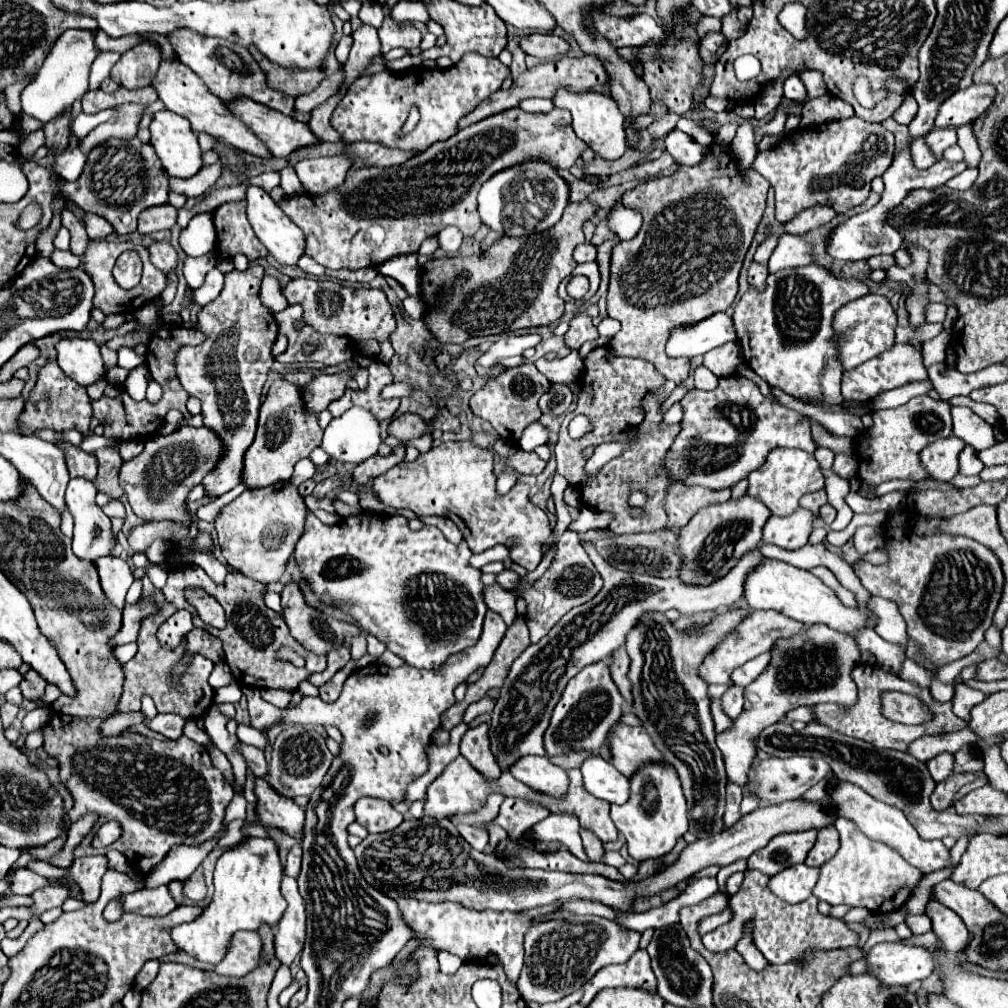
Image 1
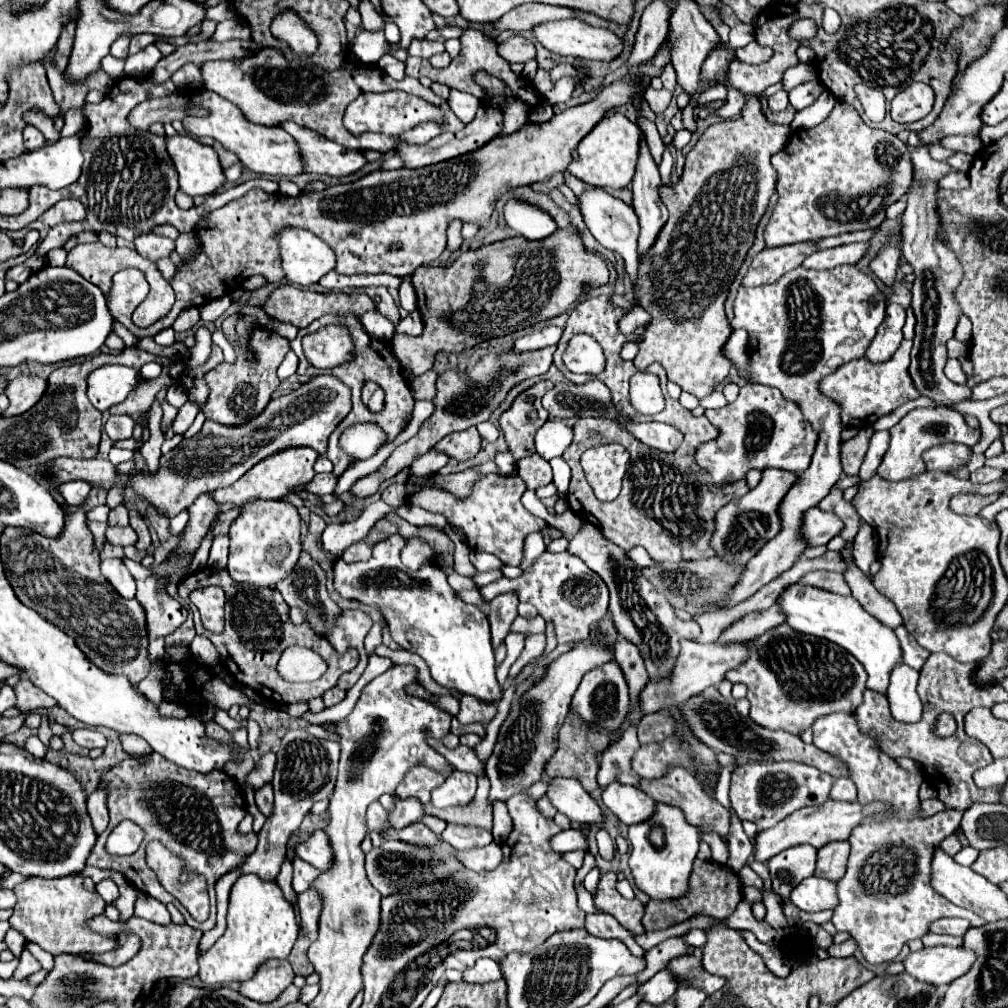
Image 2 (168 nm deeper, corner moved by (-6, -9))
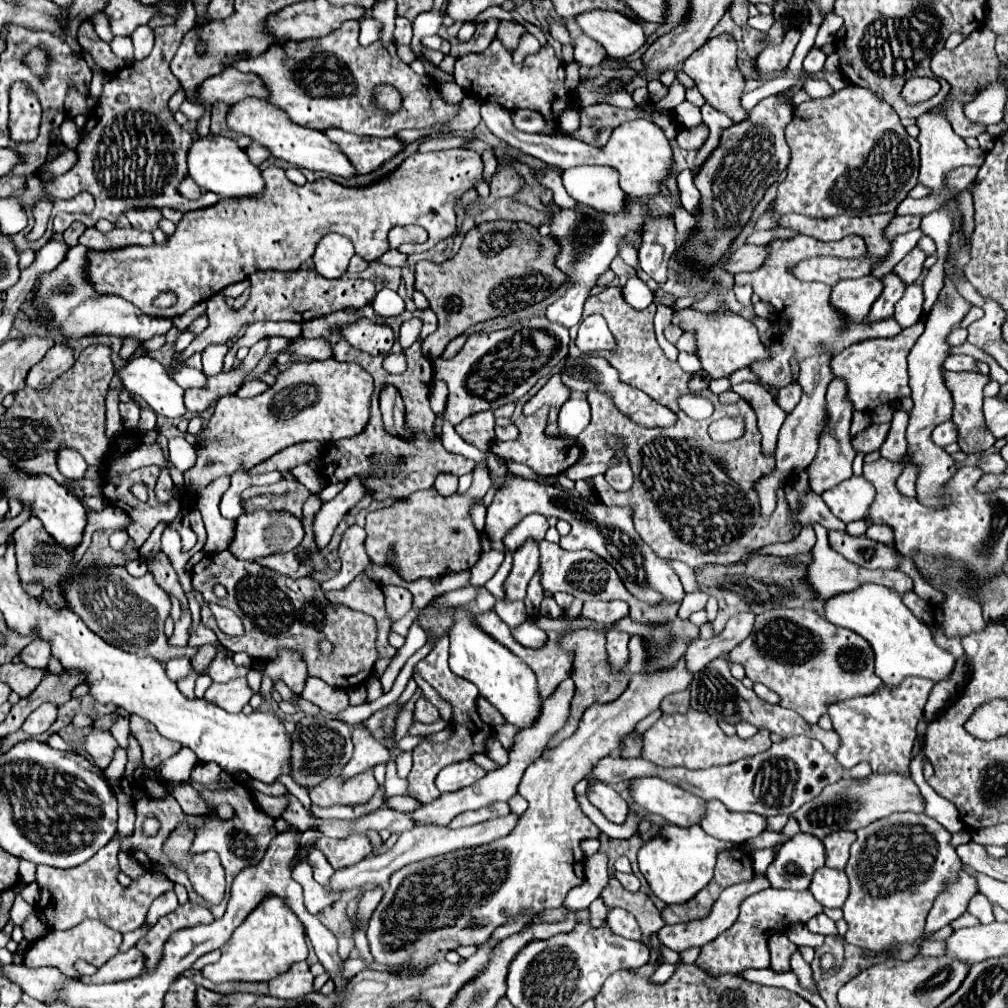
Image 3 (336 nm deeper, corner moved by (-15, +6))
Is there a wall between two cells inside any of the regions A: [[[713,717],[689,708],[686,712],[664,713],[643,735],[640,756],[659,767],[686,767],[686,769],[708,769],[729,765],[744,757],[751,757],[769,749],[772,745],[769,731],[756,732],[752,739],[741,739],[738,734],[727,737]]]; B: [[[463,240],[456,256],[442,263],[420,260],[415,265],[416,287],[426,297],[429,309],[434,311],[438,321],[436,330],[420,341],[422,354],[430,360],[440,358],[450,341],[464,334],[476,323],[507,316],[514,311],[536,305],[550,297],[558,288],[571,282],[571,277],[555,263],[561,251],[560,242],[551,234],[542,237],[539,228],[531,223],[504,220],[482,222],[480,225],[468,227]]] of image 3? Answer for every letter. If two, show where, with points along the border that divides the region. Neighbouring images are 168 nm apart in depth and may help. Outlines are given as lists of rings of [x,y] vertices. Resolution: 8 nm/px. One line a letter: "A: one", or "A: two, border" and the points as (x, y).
A: one
B: one

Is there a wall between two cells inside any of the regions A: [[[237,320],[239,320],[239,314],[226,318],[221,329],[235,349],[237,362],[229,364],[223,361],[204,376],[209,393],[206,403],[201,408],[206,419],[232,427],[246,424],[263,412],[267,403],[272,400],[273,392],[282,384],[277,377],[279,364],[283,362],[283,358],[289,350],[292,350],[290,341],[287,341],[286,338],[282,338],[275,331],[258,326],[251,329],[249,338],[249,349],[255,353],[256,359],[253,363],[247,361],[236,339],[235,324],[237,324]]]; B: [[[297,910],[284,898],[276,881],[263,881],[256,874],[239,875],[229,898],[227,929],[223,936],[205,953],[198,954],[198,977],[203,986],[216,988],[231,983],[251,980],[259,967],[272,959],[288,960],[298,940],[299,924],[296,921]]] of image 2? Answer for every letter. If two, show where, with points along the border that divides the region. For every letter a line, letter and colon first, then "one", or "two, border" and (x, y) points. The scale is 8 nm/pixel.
A: one
B: one

